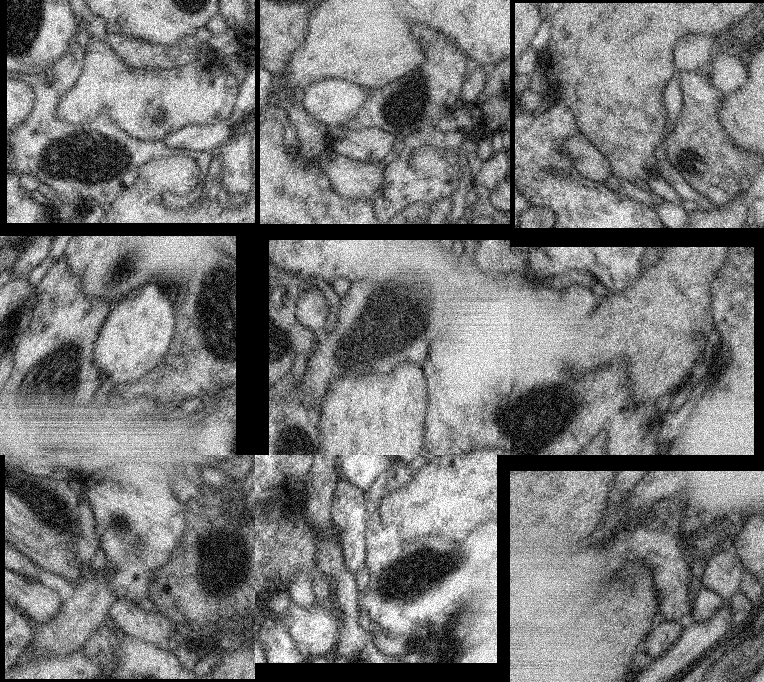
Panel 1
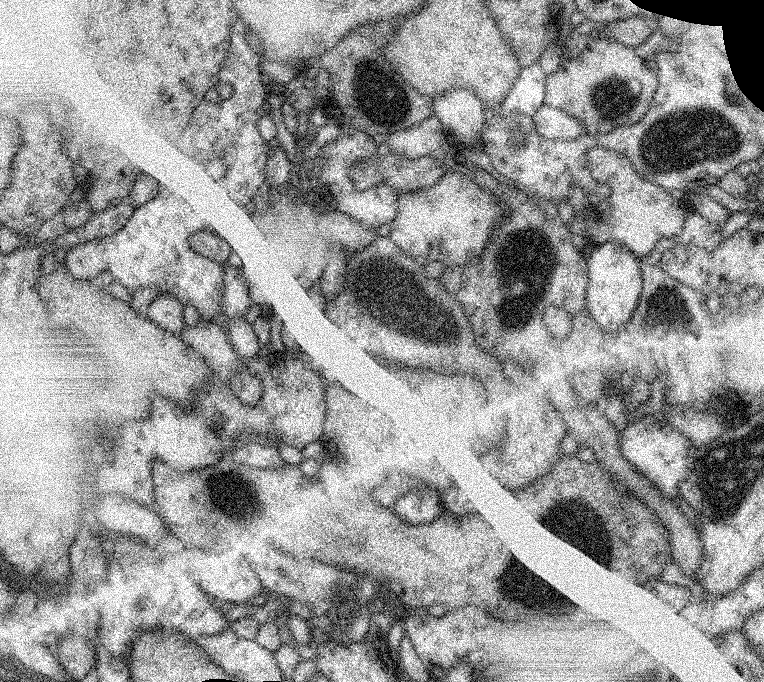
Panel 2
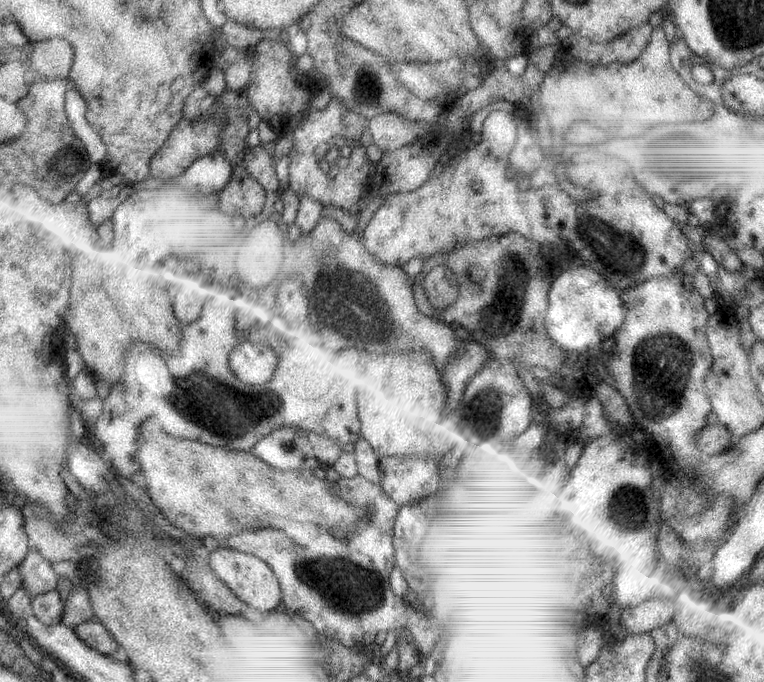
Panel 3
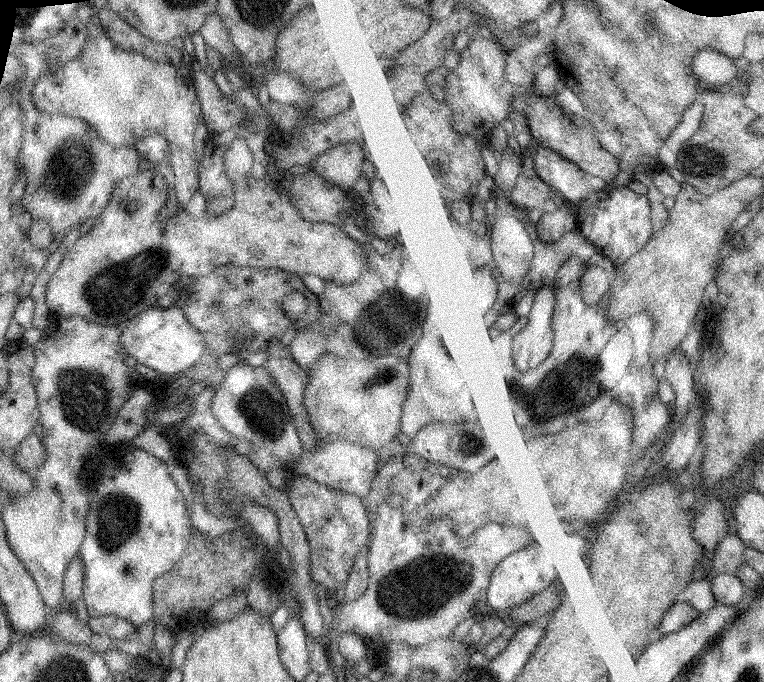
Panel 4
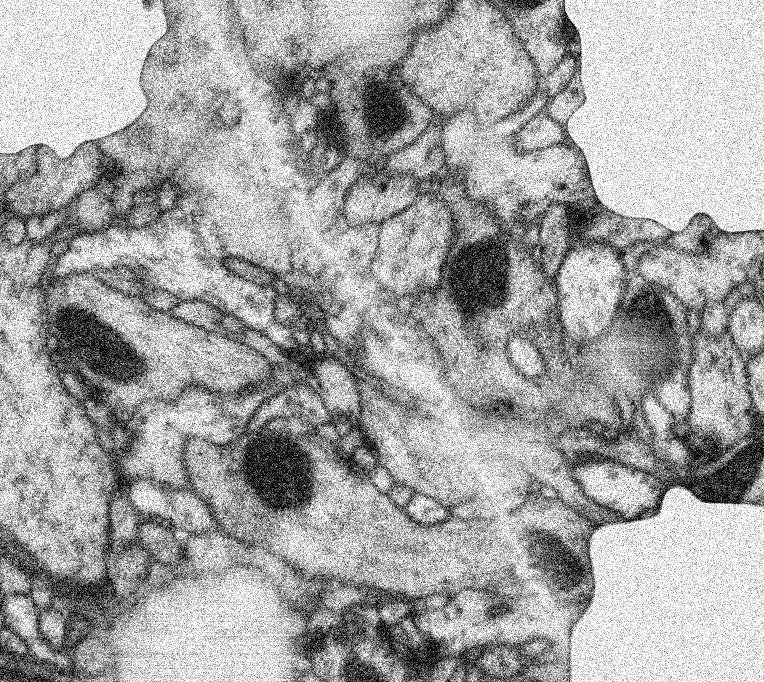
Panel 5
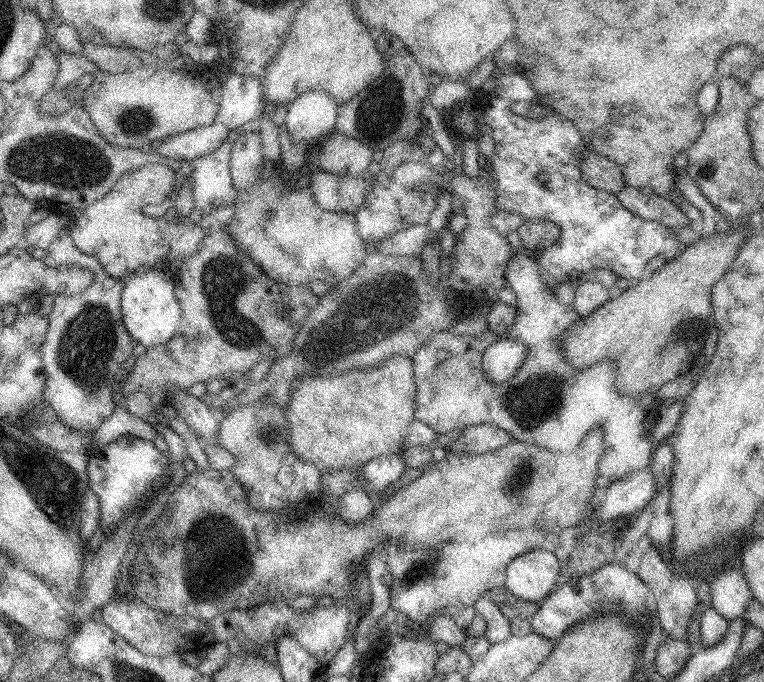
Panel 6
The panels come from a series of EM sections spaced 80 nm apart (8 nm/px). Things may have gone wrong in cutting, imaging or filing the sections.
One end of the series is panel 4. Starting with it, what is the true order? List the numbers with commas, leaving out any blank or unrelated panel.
4, 3, 1, 6, 2, 5

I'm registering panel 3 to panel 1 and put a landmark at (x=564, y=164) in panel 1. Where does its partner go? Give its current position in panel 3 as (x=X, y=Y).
(x=196, y=160)

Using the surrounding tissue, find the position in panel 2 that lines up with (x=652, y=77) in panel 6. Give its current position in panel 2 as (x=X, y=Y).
(x=130, y=68)

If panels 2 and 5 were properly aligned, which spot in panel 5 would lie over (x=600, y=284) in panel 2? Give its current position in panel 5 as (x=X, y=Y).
(x=564, y=299)

